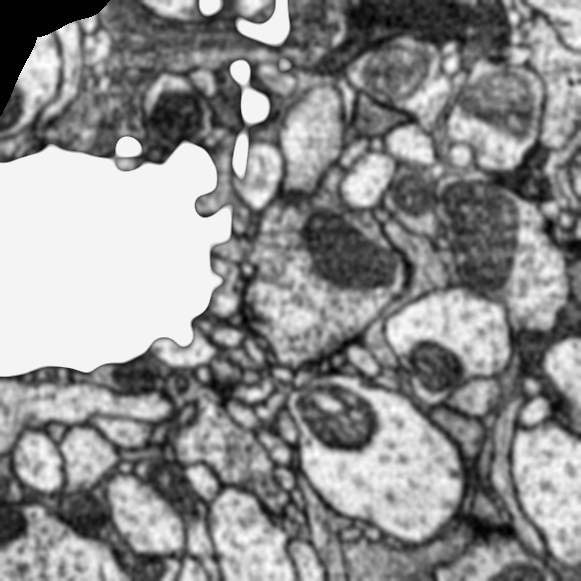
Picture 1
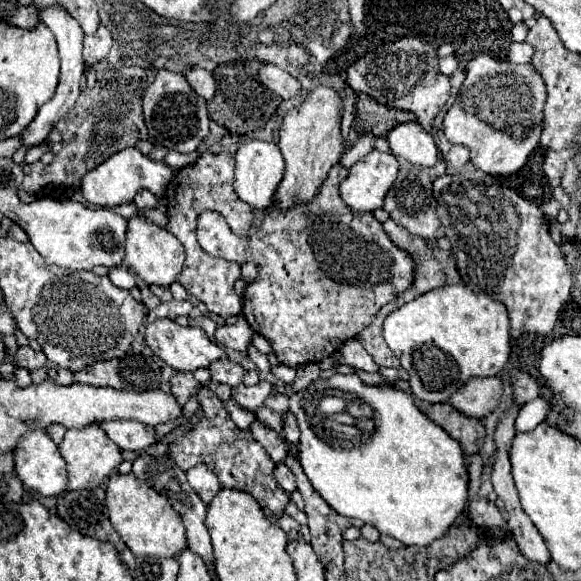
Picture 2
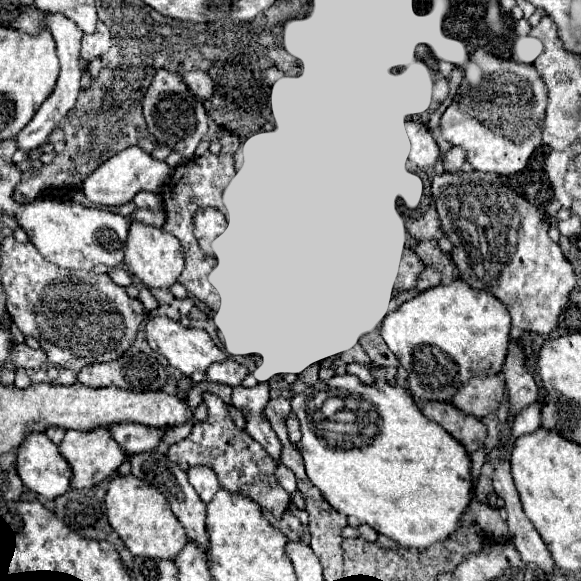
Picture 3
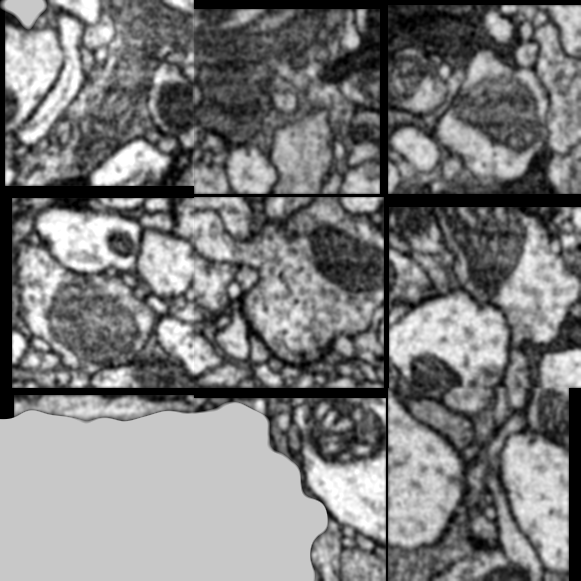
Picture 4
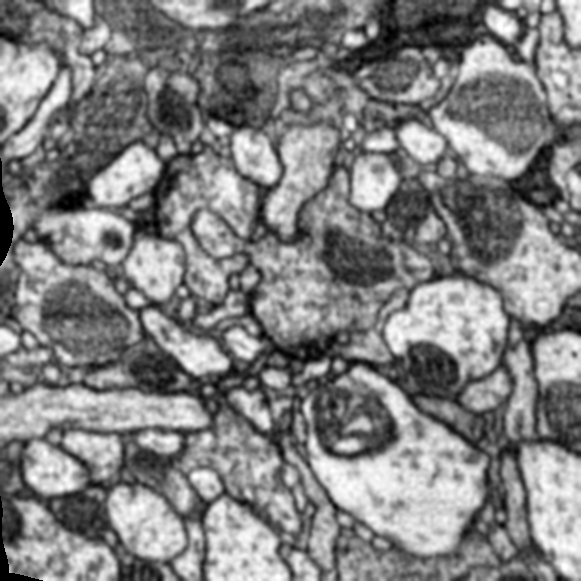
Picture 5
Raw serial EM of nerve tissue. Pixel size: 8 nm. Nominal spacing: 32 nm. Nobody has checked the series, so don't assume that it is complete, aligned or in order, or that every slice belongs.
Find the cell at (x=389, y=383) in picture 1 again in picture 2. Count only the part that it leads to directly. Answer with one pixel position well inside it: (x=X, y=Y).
(x=369, y=379)

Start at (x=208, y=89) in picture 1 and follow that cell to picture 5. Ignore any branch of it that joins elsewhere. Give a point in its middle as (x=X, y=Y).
(x=185, y=86)

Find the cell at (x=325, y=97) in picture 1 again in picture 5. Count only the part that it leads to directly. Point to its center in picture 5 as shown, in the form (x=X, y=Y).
(x=308, y=152)

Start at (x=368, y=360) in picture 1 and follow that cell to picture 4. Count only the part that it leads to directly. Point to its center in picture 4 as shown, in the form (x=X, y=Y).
(x=343, y=346)

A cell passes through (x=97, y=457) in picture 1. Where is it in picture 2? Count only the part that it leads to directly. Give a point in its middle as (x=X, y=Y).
(x=91, y=456)

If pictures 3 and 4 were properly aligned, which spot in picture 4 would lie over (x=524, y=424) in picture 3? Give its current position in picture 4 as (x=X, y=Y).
(x=512, y=424)

